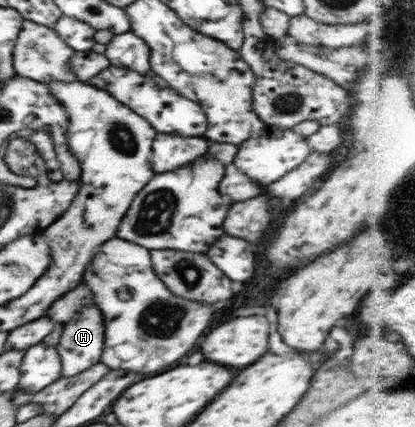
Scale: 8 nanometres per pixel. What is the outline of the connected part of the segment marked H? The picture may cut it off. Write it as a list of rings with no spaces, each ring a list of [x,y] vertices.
[[[86,304],[78,309],[78,315],[66,322],[66,325],[62,327],[62,339],[55,345],[61,359],[60,378],[81,374],[100,362],[104,349],[104,335],[104,318],[101,309],[94,304]]]

